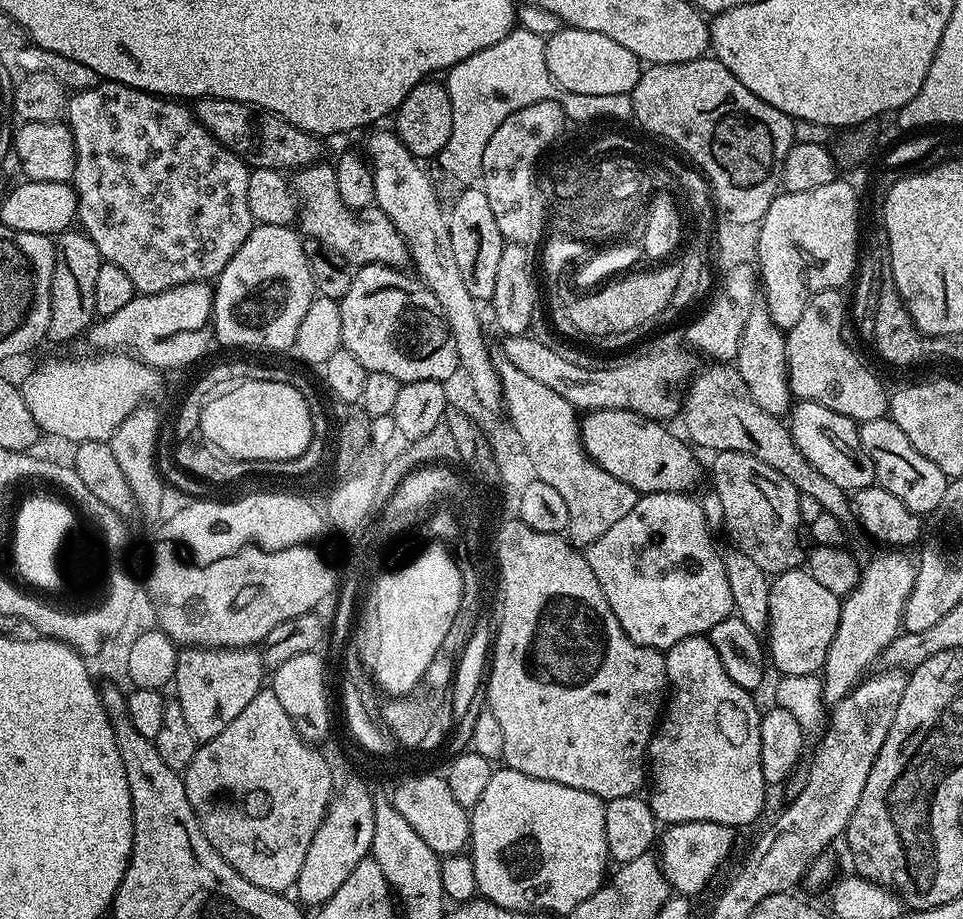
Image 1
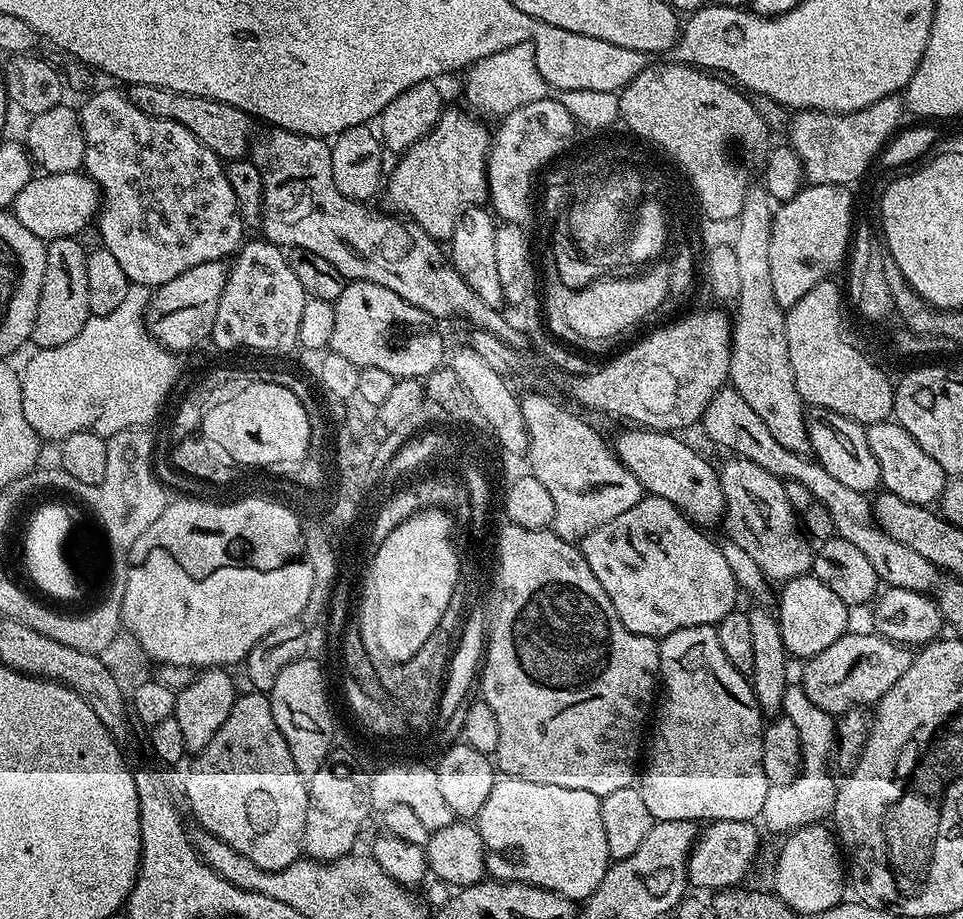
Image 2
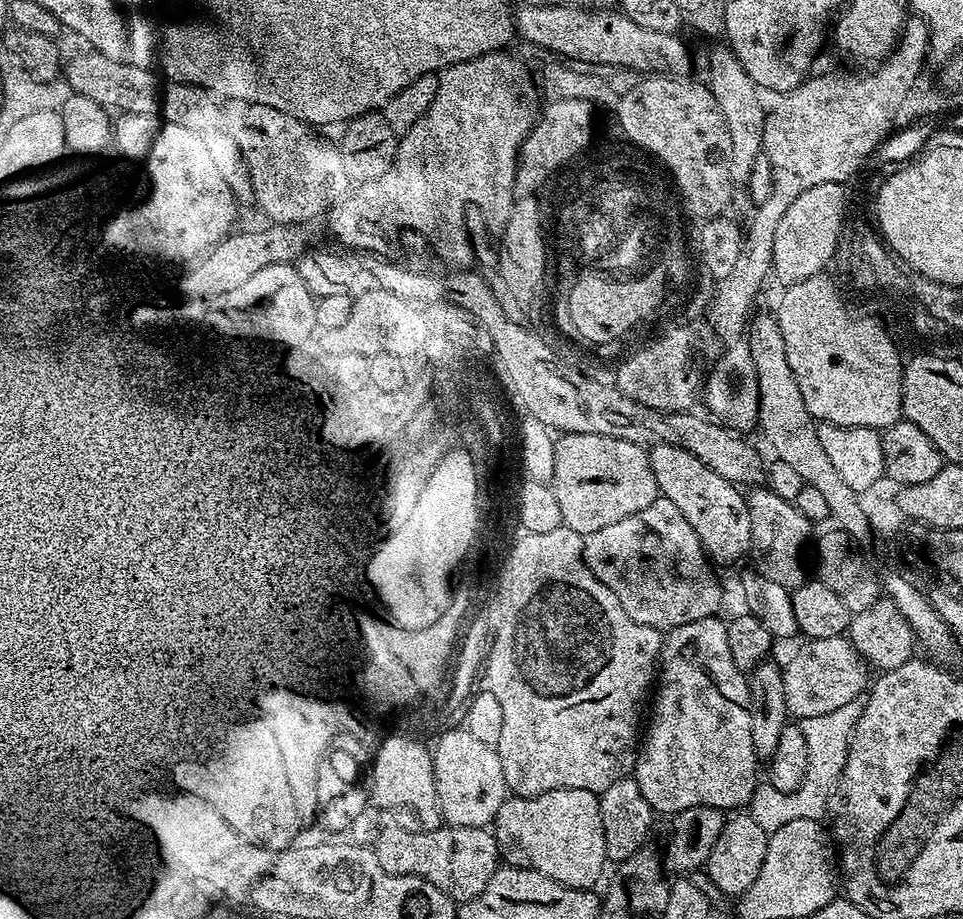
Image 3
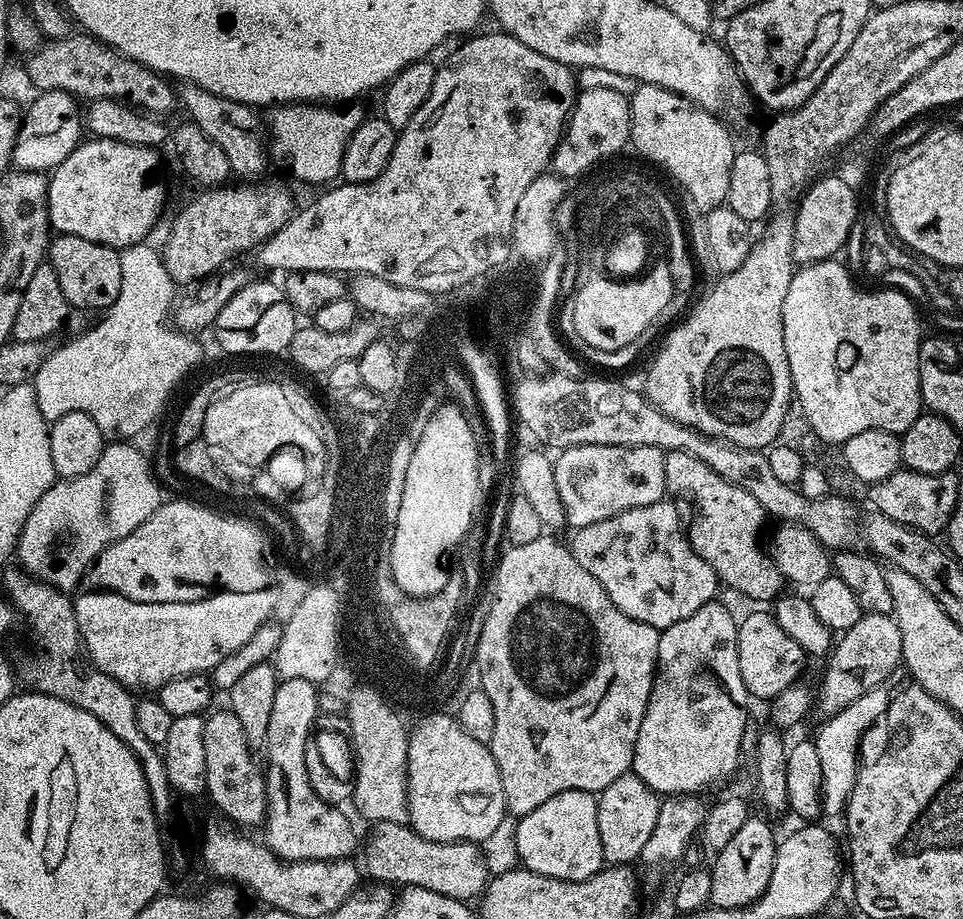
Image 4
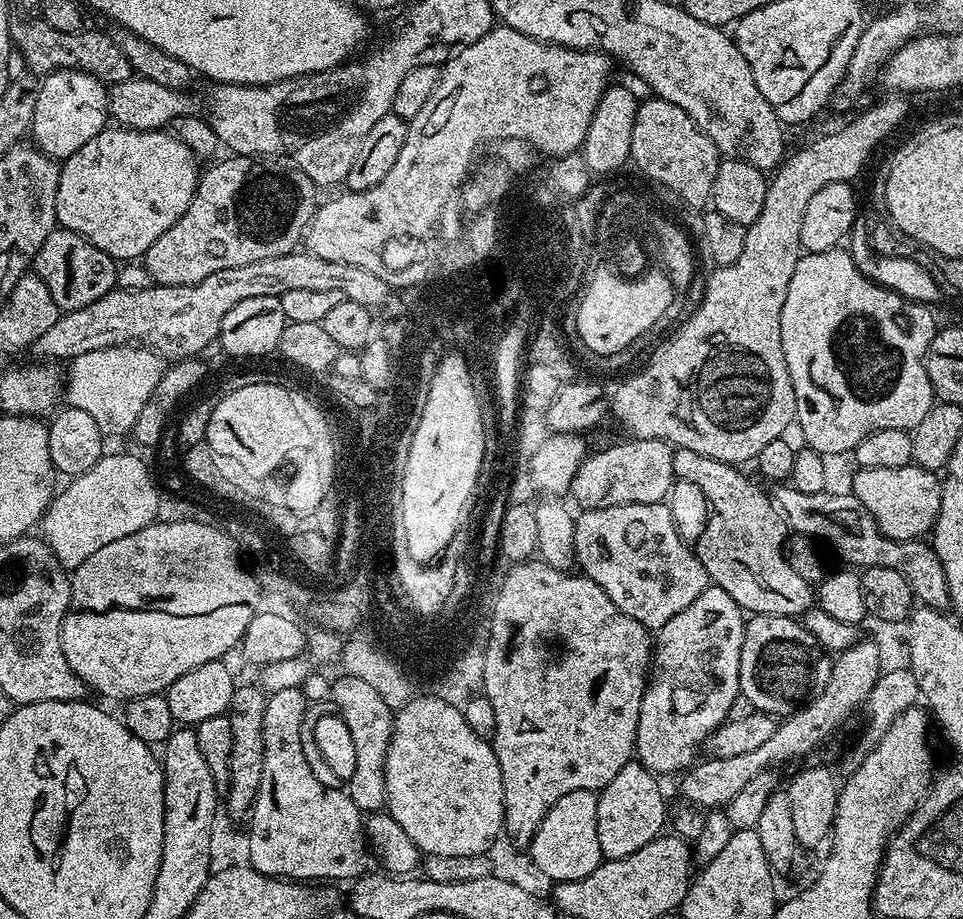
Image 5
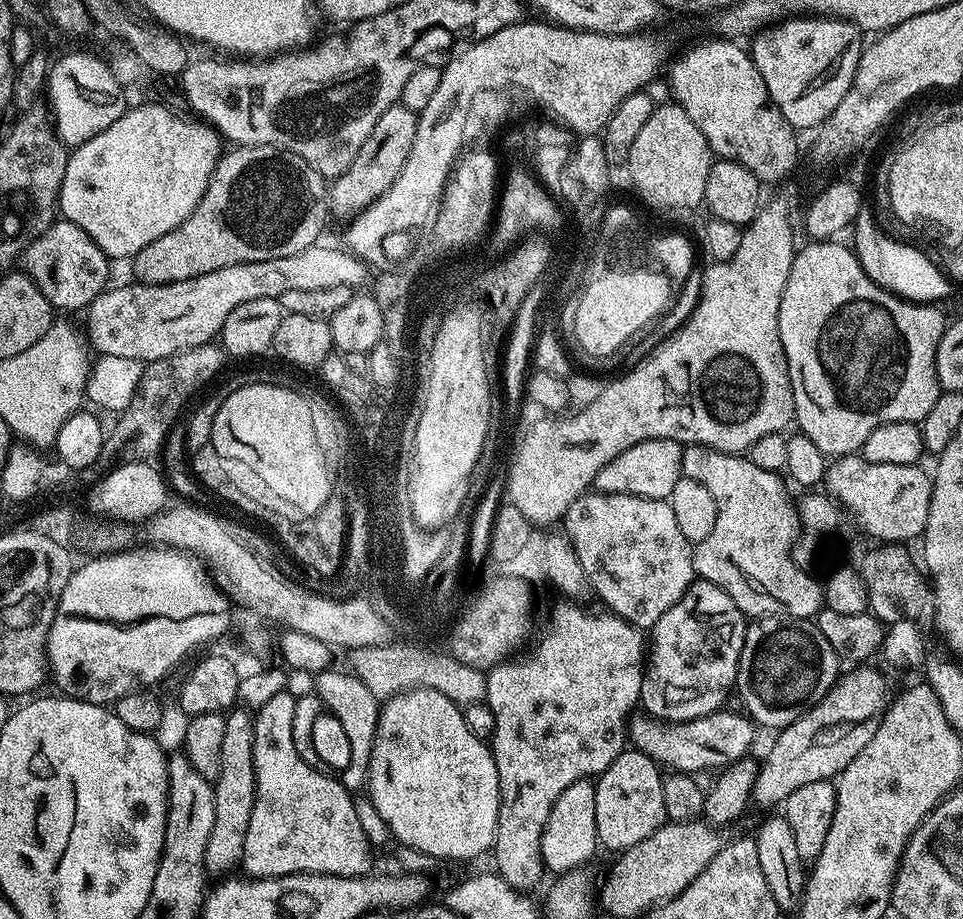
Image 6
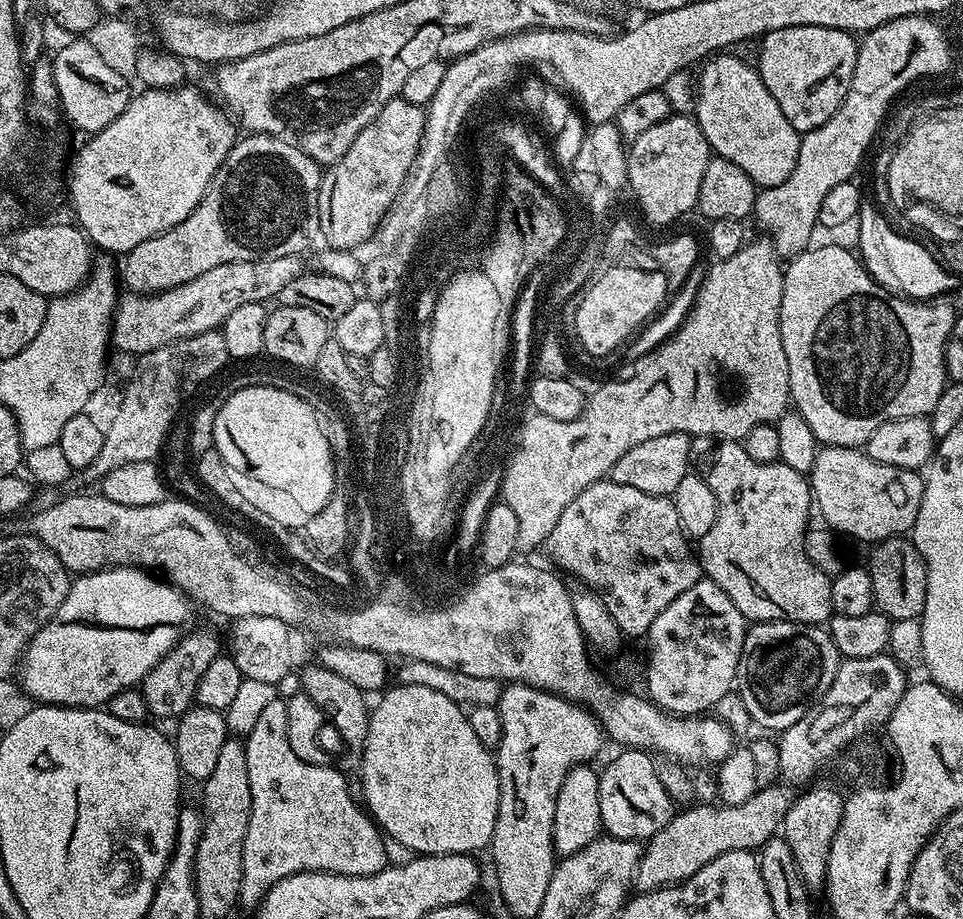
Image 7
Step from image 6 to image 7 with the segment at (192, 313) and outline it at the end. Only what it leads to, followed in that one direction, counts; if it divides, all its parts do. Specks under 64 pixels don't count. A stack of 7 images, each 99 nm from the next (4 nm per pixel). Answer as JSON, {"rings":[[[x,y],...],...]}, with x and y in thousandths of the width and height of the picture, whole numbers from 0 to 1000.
{"rings":[[[294,279],[285,282],[252,283],[251,285],[232,286],[214,294],[206,303],[197,307],[189,307],[189,311],[181,311],[171,318],[155,318],[153,320],[129,320],[120,329],[116,344],[115,378],[125,383],[138,383],[138,388],[144,388],[150,383],[164,381],[184,370],[195,369],[218,359],[227,358],[240,338],[258,329],[275,330],[278,325],[290,323],[298,308],[315,299],[315,282],[312,279]]]}

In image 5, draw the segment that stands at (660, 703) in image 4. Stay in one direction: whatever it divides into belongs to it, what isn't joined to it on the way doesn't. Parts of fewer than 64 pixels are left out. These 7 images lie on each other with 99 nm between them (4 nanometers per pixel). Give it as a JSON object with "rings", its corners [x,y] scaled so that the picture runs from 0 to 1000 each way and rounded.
{"rings":[[[736,638],[729,642],[729,646],[725,646],[725,651],[721,651],[721,655],[717,655],[717,659],[712,659],[712,664],[708,664],[708,668],[700,668],[700,672],[696,672],[696,677],[692,677],[692,681],[687,681],[680,689],[679,708],[675,719],[675,734],[671,741],[669,758],[667,760],[667,773],[663,781],[659,816],[664,830],[676,838],[678,842],[686,842],[685,840],[702,840],[701,842],[706,842],[718,836],[724,826],[723,814],[725,818],[735,799],[757,782],[759,775],[756,774],[763,768],[764,762],[766,763],[768,757],[768,717],[771,716],[774,678],[775,667],[772,662],[766,659],[766,655],[762,655],[762,651],[758,651],[758,646],[754,646],[754,642]]]}

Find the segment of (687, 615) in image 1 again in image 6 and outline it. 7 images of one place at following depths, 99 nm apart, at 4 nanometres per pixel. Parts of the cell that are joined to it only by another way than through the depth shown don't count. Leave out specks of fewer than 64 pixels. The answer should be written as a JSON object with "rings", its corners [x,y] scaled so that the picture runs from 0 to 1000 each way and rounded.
{"rings":[[[612,534],[610,538],[601,540],[597,546],[590,553],[590,558],[584,563],[585,578],[589,579],[594,588],[595,596],[598,600],[600,612],[603,613],[604,620],[607,621],[614,643],[627,652],[626,661],[640,667],[648,675],[654,676],[656,680],[666,686],[676,686],[683,677],[683,672],[687,672],[687,668],[692,668],[692,664],[696,664],[696,659],[703,657],[712,646],[712,642],[724,630],[723,618],[719,614],[720,593],[715,591],[711,581],[708,581],[707,573],[700,561],[700,555],[697,553],[694,544],[676,544],[675,542],[667,542],[666,540],[651,540],[650,538],[642,538],[633,540],[630,535]]]}

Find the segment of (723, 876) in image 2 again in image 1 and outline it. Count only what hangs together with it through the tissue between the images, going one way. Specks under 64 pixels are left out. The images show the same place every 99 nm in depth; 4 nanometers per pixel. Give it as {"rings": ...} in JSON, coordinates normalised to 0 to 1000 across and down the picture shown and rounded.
{"rings":[[[726,892],[693,898],[683,910],[683,935],[687,951],[694,958],[695,967],[699,972],[723,977],[723,974],[742,955],[744,948],[755,938],[764,910],[765,906],[756,898],[746,894]]]}

